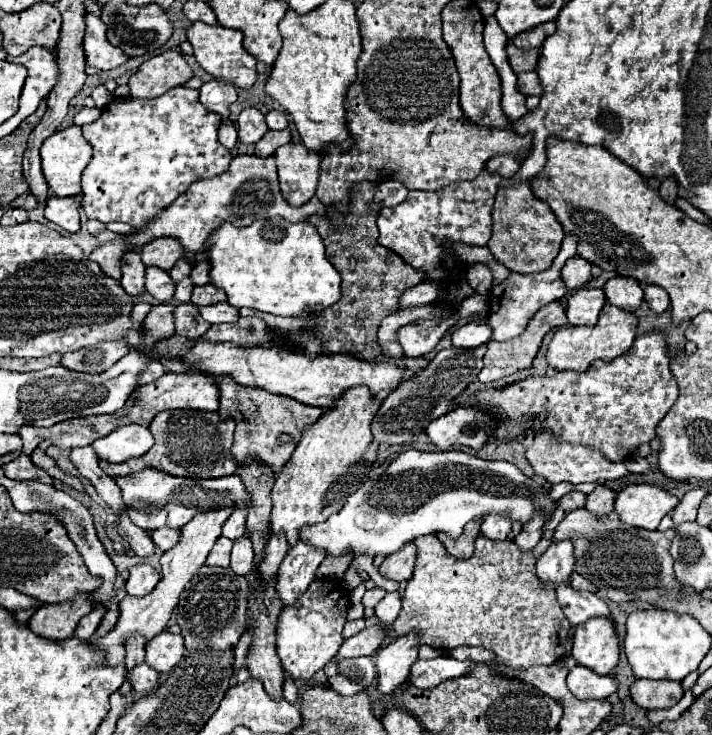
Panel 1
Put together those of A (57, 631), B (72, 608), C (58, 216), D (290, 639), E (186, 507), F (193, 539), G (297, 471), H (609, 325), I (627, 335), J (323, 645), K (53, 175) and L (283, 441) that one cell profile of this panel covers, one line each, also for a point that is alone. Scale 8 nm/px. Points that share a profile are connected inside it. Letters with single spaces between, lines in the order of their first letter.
A B
C
D J
E
F
G
H I
K
L

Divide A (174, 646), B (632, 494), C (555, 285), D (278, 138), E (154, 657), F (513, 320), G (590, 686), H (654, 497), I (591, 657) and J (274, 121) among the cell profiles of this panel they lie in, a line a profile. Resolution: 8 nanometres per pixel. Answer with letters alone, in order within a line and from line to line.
A E
B H
C F
D
G
I
J

